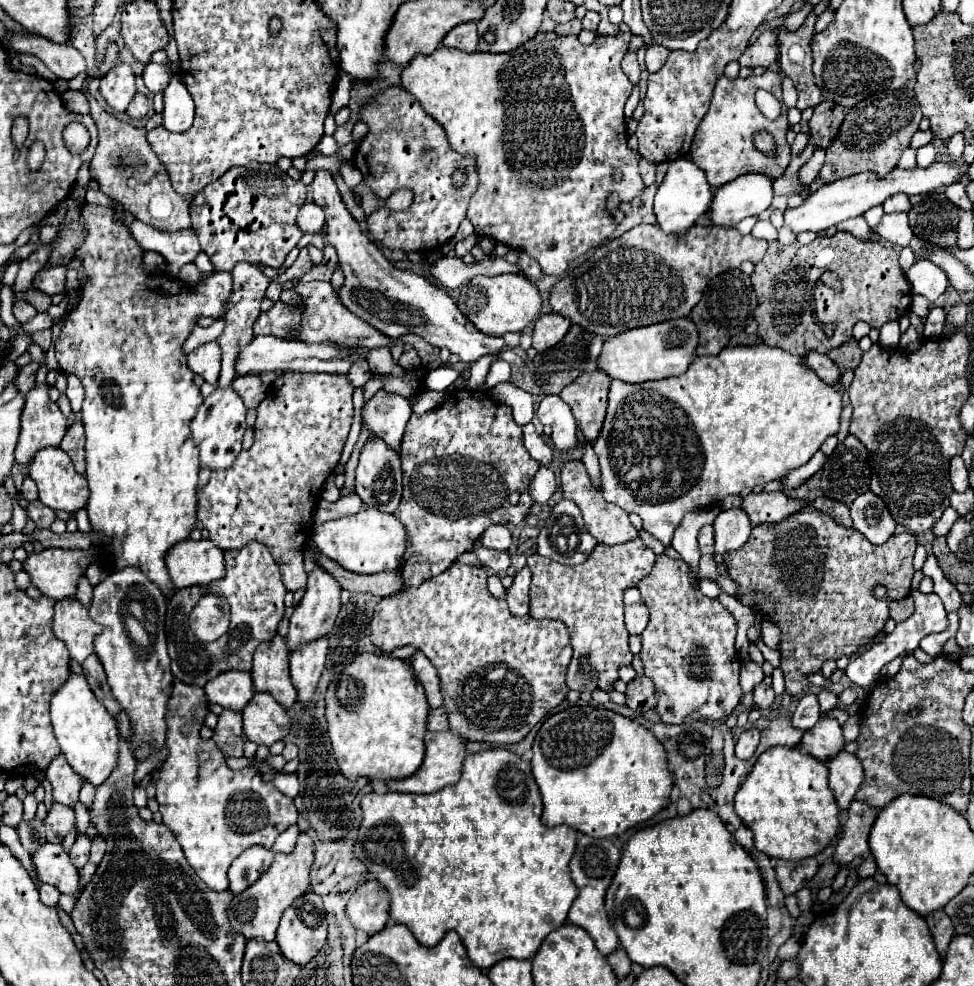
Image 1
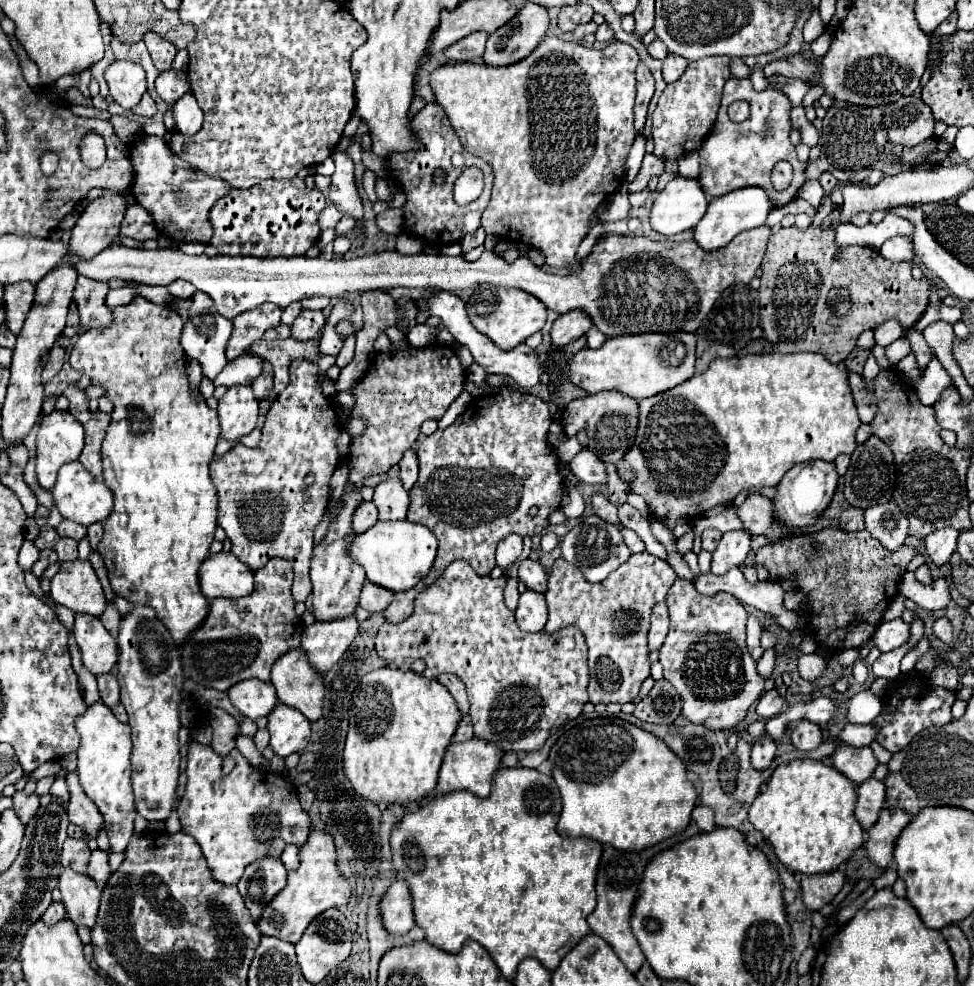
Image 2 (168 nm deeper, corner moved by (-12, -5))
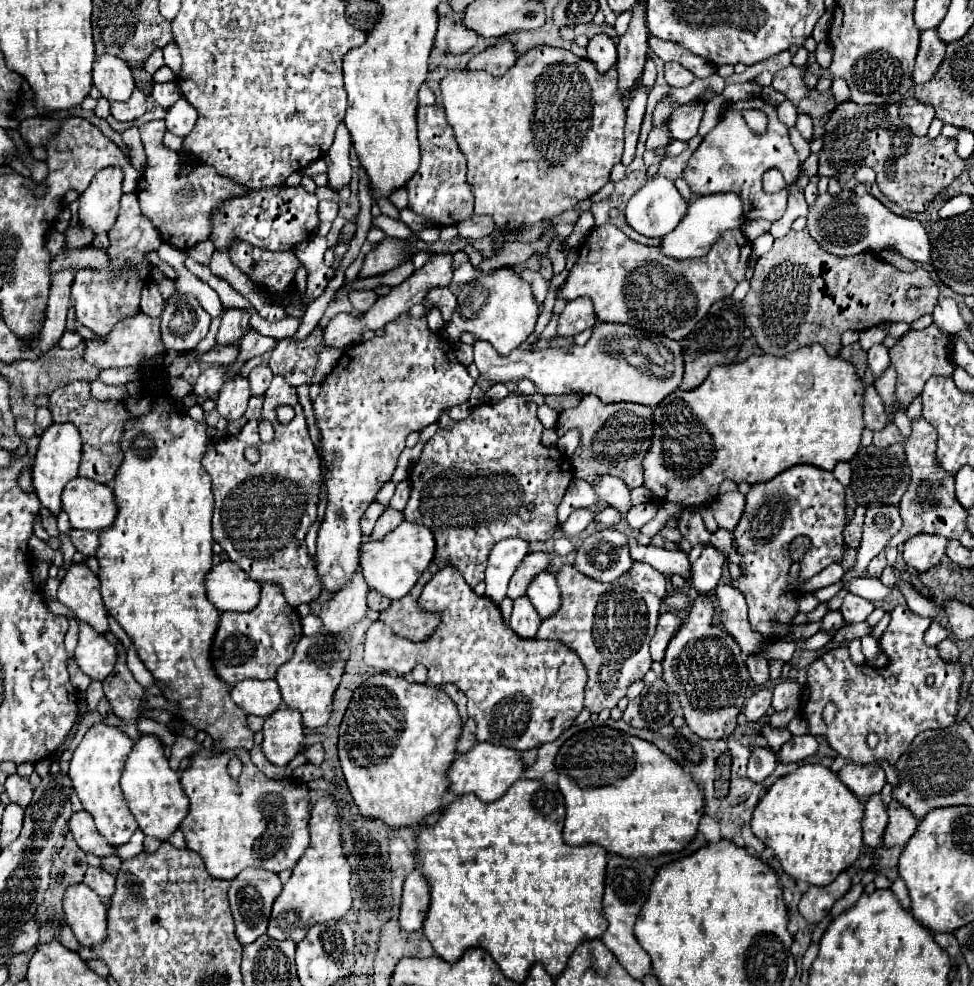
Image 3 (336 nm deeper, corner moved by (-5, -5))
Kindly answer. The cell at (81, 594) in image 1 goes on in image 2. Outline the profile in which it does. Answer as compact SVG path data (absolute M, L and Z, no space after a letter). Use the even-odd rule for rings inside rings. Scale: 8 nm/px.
M107 602L107 608L103 610L103 614L99 616L99 620L103 622L105 628L109 628L109 632L115 636L117 634L117 622L119 622L119 612L115 608L113 602Z

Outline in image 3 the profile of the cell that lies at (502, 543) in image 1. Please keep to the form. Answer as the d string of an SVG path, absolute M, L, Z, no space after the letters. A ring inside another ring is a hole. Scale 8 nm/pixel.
M506 538L494 546L488 558L486 580L484 580L486 596L494 604L500 604L506 598L508 582L528 552L530 552L530 544L520 538Z

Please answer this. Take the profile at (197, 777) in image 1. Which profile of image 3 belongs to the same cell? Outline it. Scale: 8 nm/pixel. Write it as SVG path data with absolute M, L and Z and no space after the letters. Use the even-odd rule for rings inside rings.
M212 749L198 751L190 766L182 772L182 790L190 798L190 814L182 822L182 832L186 836L188 848L202 856L206 870L214 878L232 880L244 868L264 868L270 872L282 872L294 868L304 850L310 844L308 820L310 820L310 790L306 782L292 778L270 780L266 778L250 760L250 754L244 749L228 750L216 753ZM238 758L242 762L242 774L238 780L230 778L228 762Z

